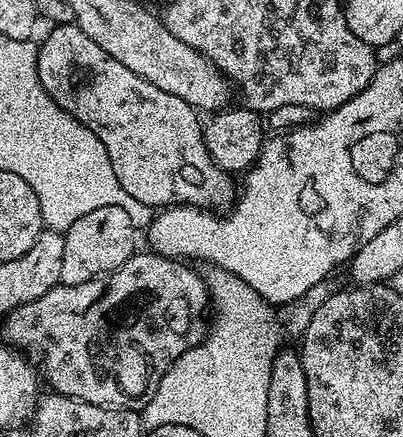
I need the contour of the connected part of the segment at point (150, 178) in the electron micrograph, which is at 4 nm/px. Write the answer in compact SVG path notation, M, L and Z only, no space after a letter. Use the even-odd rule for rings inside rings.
M75 24L67 26L53 25L49 30L52 31L49 32L48 39L44 43L41 41L38 46L38 74L44 85L44 90L62 109L73 114L75 118L79 118L81 122L85 122L98 136L98 140L102 140L106 152L110 156L110 164L114 168L114 176L118 176L118 184L122 184L122 188L126 188L126 192L130 192L130 196L134 196L134 200L138 200L142 204L153 208L199 206L201 210L212 212L220 212L233 205L233 175L229 171L223 170L217 162L213 162L210 152L204 143L201 115L193 110L190 104L186 104L186 100L182 100L178 96L170 96L170 92L162 92L162 88L154 88L154 84L150 84L150 80L142 80L142 76L138 76L135 72L130 72L130 68L126 68L126 64L118 64L118 60L114 60L109 54L102 52L102 48L98 48L98 44L94 44L94 40L90 40L90 36L86 36L80 31L79 26Z

